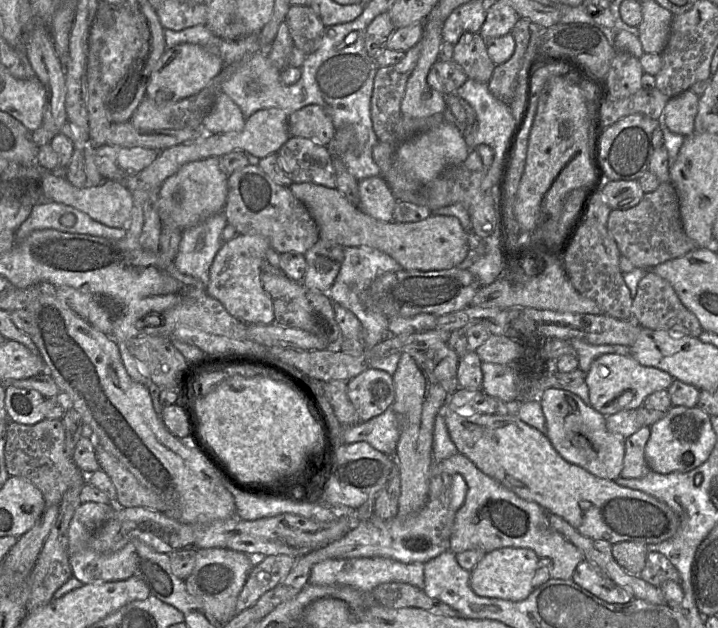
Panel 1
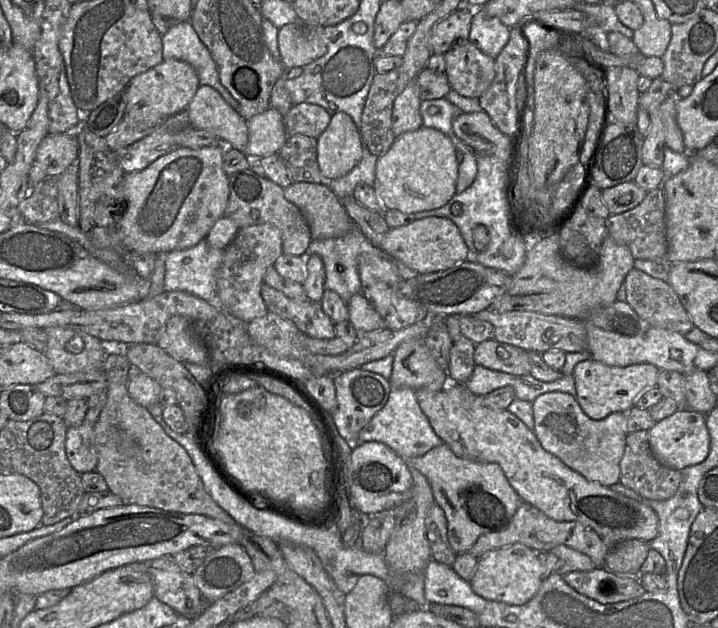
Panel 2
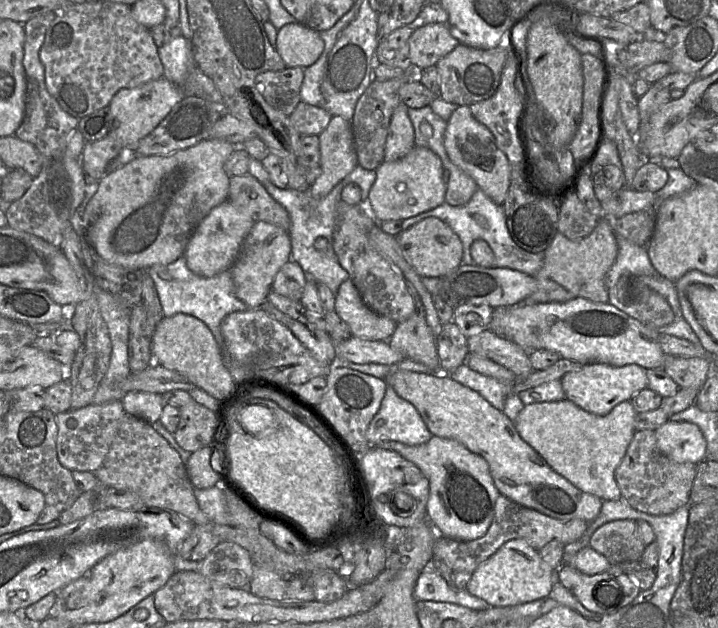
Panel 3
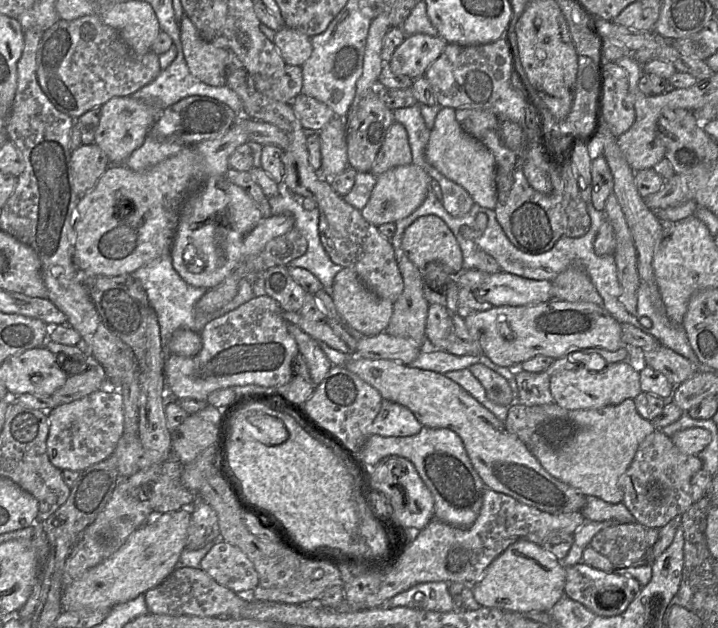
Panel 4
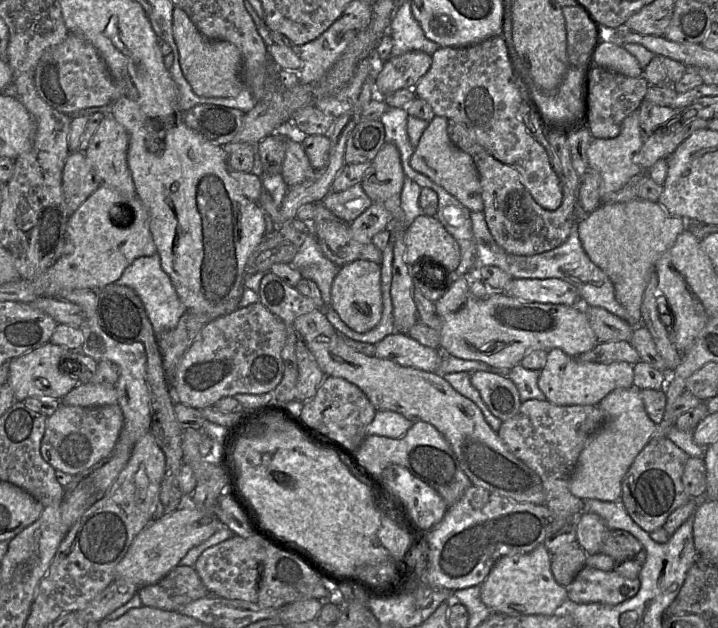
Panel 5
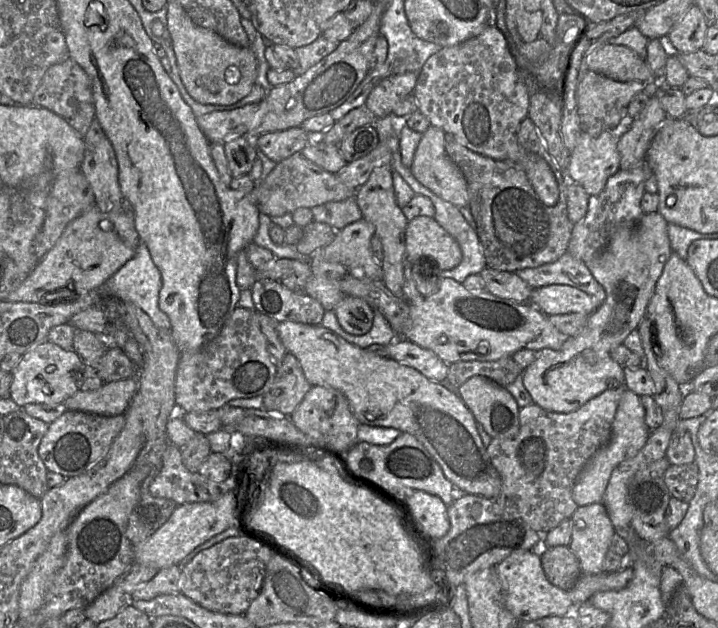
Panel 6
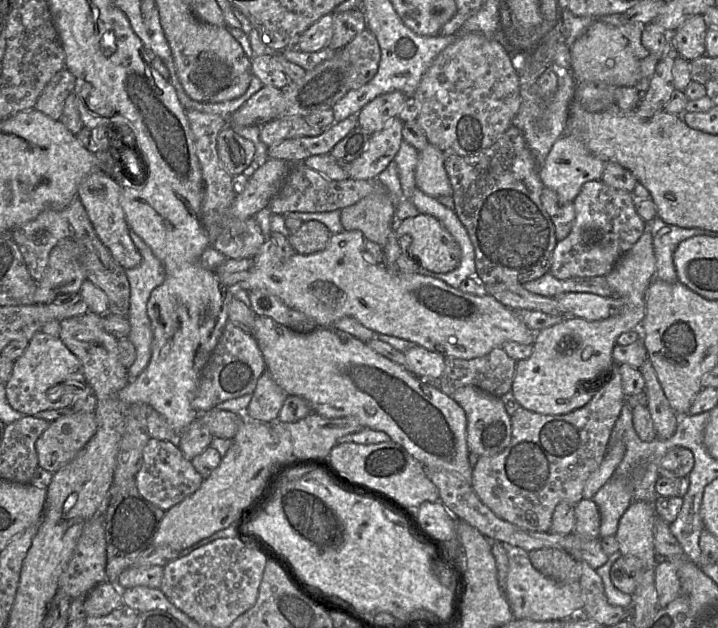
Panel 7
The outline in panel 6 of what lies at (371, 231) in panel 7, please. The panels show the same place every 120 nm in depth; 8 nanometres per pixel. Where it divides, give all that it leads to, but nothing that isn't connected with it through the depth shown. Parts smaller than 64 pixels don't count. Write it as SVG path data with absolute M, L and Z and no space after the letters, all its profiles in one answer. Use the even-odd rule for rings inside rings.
M383 165L373 170L365 184L355 193L355 199L362 213L362 218L375 226L374 236L378 236L383 246L383 258L380 265L383 271L383 281L396 297L403 297L403 281L406 258L405 230L408 219L396 201L392 166Z

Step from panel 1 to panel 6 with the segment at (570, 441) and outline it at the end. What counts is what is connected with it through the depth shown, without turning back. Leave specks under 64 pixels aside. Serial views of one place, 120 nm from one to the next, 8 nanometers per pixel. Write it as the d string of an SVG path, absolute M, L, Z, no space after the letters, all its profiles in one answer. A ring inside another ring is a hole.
M625 388L612 424L609 441L602 446L587 462L578 475L573 488L572 497L578 506L601 503L613 470L623 461L633 457L645 445L651 429L645 422L645 408L640 396Z

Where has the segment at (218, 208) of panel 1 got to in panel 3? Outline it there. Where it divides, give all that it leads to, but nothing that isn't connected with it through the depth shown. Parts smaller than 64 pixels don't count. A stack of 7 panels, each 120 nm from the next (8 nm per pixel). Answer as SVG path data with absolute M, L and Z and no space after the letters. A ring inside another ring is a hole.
M208 138L168 155L133 156L131 160L98 180L97 189L84 212L84 228L91 246L108 262L132 269L169 264L184 254L187 243L208 213L228 199L229 177L224 164L237 147Z

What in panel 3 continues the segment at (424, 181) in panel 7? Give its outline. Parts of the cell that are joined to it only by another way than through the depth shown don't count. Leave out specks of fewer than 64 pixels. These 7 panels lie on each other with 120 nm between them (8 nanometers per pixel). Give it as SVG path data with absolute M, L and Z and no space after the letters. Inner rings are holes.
M457 106L450 118L443 138L450 161L474 179L495 203L502 205L510 185L511 166L505 153L496 144L492 132L472 115L469 106Z

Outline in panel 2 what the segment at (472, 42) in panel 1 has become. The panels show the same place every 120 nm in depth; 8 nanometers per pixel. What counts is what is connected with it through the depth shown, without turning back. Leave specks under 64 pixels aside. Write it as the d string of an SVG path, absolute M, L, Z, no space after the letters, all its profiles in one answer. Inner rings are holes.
M470 41L452 48L444 56L451 90L464 97L480 98L495 77L495 59Z

